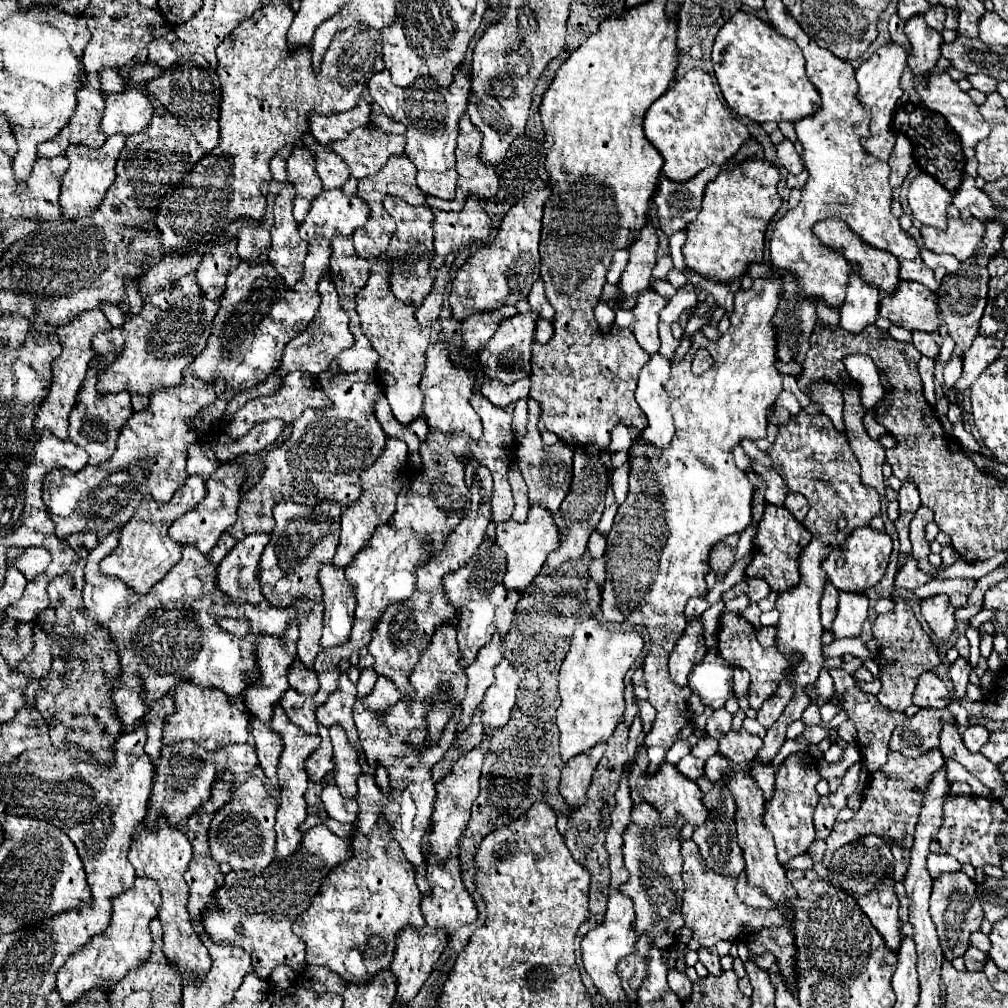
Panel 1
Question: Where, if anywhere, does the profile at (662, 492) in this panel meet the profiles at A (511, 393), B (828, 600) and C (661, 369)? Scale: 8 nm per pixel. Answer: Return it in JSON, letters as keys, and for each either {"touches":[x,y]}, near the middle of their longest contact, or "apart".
{"A":"apart","B":"apart","C":{"touches":[669,412]}}

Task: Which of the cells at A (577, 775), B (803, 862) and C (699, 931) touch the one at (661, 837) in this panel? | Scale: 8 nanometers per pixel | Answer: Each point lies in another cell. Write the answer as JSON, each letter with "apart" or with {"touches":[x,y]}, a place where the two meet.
{"A":"apart","B":"apart","C":{"touches":[683,883]}}

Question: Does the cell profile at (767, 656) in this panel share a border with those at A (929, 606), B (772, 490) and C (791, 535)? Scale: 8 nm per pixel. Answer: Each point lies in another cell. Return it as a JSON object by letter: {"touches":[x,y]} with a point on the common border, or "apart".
{"A":"apart","B":"apart","C":"apart"}

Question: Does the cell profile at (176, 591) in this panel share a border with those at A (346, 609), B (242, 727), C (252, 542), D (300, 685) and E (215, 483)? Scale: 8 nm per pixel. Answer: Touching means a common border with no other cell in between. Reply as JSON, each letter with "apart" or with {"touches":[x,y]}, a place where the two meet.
{"A":{"touches":[322,626]},"B":{"touches":[207,687]},"C":{"touches":[224,595]},"D":{"touches":[304,664]},"E":{"touches":[195,547]}}

